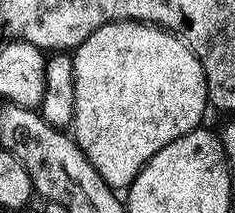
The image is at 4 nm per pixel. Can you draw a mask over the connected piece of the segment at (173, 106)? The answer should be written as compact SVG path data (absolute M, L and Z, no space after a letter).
M145 22L104 24L104 28L96 28L96 32L92 32L92 36L88 36L88 40L84 40L78 45L73 51L72 57L74 60L74 87L76 88L76 108L74 109L72 123L72 137L84 152L84 156L88 156L92 168L96 168L96 172L100 172L102 179L115 192L122 192L130 187L132 180L136 180L136 176L144 168L144 164L148 164L148 160L152 160L152 156L156 156L156 152L160 152L160 148L164 148L164 144L172 144L172 140L180 140L180 136L197 130L203 125L202 117L205 116L206 110L208 111L204 68L198 57L190 51L190 47L178 35L163 30L161 26L152 26Z

